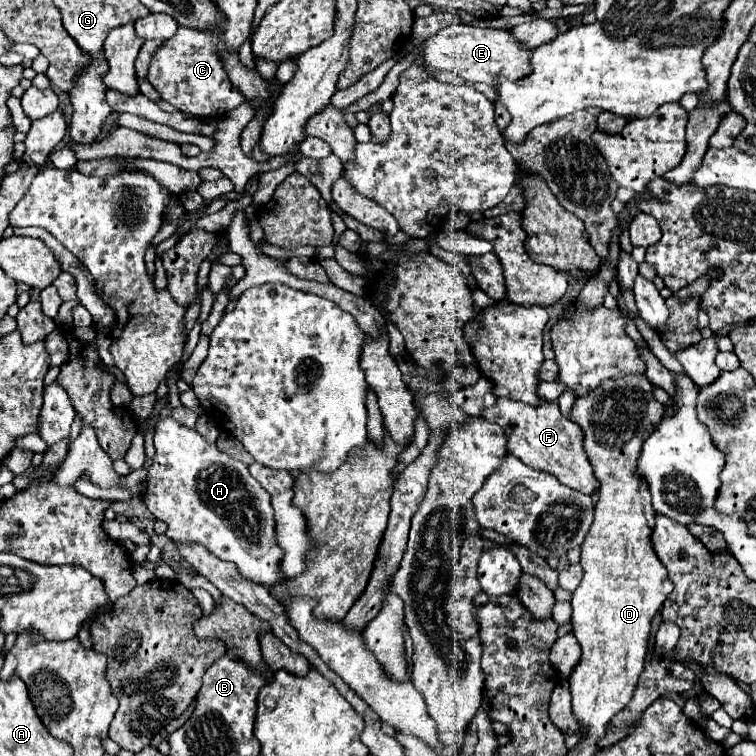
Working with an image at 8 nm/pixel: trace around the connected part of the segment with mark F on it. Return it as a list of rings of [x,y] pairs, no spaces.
[[[499,397],[497,403],[485,411],[481,411],[481,415],[487,421],[497,423],[505,431],[507,451],[511,455],[519,457],[521,461],[525,461],[525,465],[529,465],[533,469],[549,471],[563,485],[589,493],[589,495],[593,495],[599,489],[599,481],[595,479],[591,463],[583,449],[581,427],[577,423],[573,423],[571,419],[563,417],[559,411],[559,405],[555,401],[541,399],[539,405],[527,405],[523,401]]]

